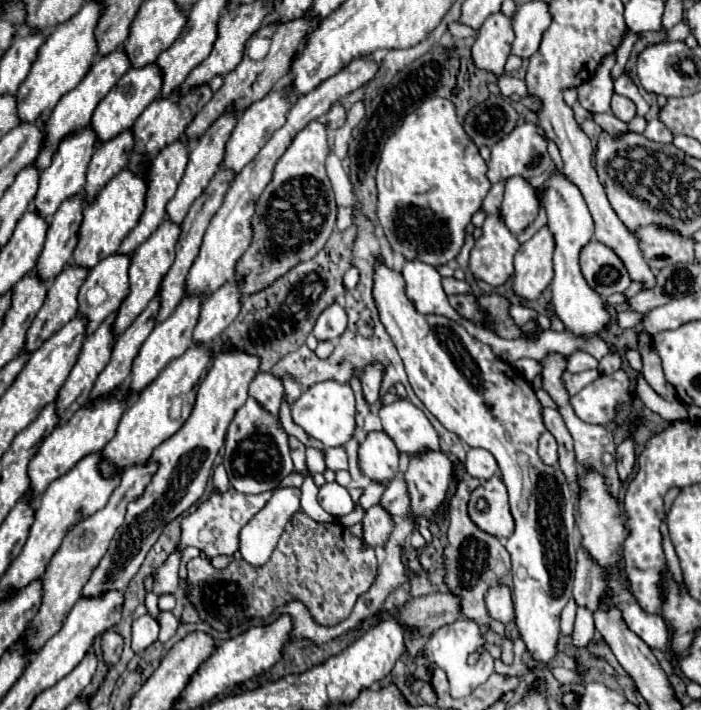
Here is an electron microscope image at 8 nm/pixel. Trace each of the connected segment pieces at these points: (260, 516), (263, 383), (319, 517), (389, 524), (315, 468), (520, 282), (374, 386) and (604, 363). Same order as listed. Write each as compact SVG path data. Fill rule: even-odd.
M276 490L266 506L240 530L240 554L242 558L254 566L264 566L284 532L284 526L292 518L294 512L300 510L300 490Z
M258 372L248 388L250 396L254 396L266 410L272 410L272 414L278 414L280 400L284 394L280 378L276 378L272 372Z
M306 476L304 484L302 484L302 510L312 516L316 522L334 522L336 518L332 514L328 514L320 504L318 504L318 486L314 484L314 480L310 476Z
M380 504L370 506L366 510L362 524L364 524L362 538L364 538L364 542L368 542L368 546L384 546L384 542L388 540L392 528L394 528L392 516Z
M306 448L306 468L308 468L308 474L310 474L310 476L314 476L314 474L326 470L324 456L326 456L324 450L318 450L318 448Z
M544 226L528 242L524 242L514 256L512 290L522 300L536 300L552 282L552 234Z
M368 366L368 370L362 376L362 392L364 392L364 400L372 406L378 402L380 398L380 366Z
M610 352L610 354L606 354L606 356L598 362L598 372L600 372L600 374L612 374L612 372L620 370L620 366L622 366L622 356L620 356L620 352Z

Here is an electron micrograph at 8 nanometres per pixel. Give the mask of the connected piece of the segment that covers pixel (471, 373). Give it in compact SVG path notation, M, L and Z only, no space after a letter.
M382 260L374 264L374 288L372 298L376 302L380 322L390 334L398 354L406 366L406 374L416 396L422 404L442 422L444 428L458 434L468 446L488 450L502 472L502 480L508 488L510 512L514 518L514 532L506 538L504 546L510 552L512 576L514 576L514 612L518 632L534 660L550 664L558 646L560 632L560 612L572 596L572 570L576 566L576 544L580 542L580 532L574 522L574 498L564 474L556 466L544 466L538 456L538 438L546 432L542 422L542 404L538 402L532 386L514 372L514 368L494 356L490 346L482 344L470 336L464 326L452 322L450 318L436 314L420 314L406 296L406 284L400 272L388 268Z

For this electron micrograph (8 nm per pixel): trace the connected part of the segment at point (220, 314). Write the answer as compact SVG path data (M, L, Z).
M226 282L220 290L216 290L216 294L212 294L212 298L204 300L198 324L192 332L194 344L210 344L230 322L234 322L240 306L238 282Z

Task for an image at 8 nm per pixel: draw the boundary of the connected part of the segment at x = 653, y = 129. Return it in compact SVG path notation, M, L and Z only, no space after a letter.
M654 118L654 120L648 122L648 126L644 130L644 136L646 138L652 138L654 142L672 142L672 138L674 138L672 132L658 118Z

